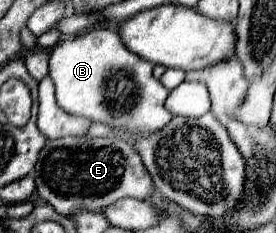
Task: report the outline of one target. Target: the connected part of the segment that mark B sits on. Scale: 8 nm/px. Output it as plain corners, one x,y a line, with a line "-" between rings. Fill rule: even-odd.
101,26
75,40
59,42
49,54
49,76
55,82
57,102
67,114
127,128
127,132
161,130
171,120
165,108
169,90
153,76
151,62
127,50
117,30

